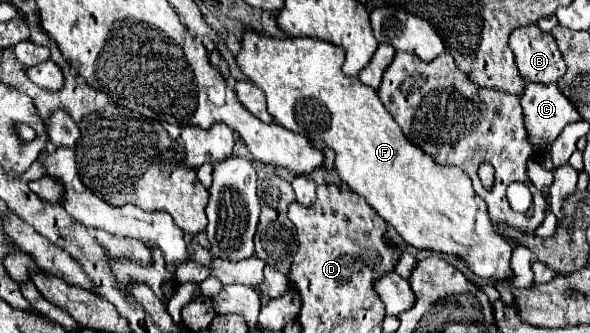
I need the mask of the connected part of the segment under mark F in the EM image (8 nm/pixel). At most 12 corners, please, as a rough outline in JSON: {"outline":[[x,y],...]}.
{"outline":[[245,31],[275,123],[415,249],[511,281],[517,247],[455,165],[313,37]]}

